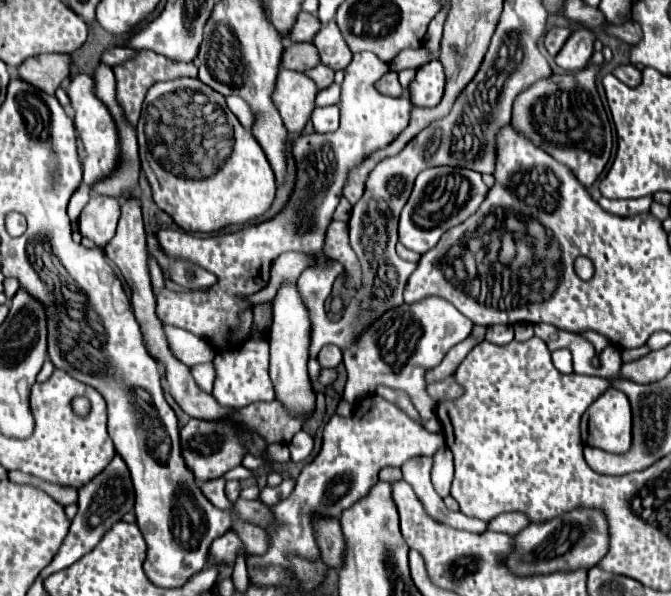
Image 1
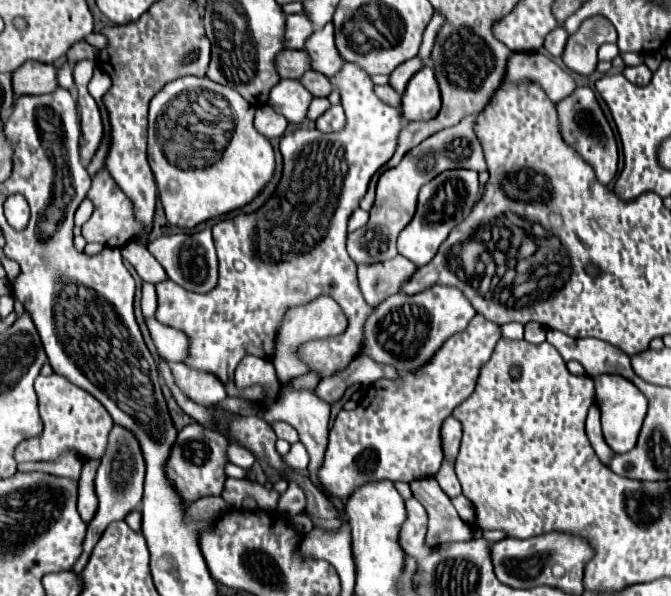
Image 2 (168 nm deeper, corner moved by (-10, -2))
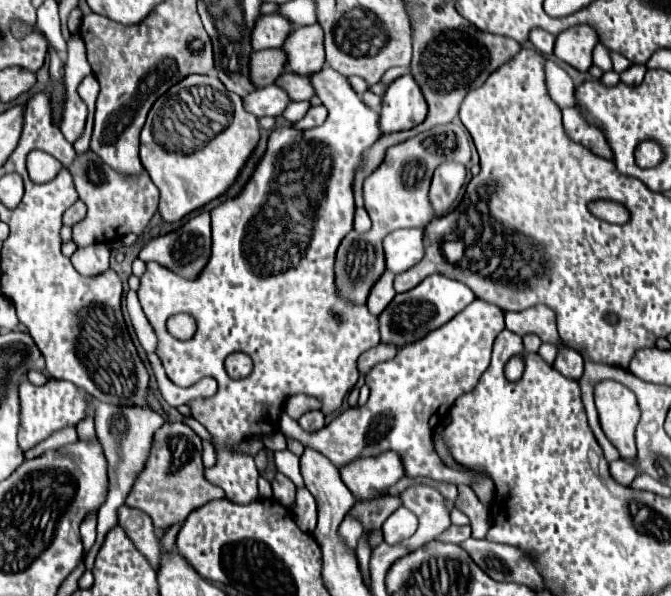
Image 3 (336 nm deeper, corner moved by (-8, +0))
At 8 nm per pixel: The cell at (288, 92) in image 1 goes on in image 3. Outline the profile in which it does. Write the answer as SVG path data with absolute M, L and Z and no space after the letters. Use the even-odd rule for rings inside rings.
M276 84L266 86L266 88L258 88L258 90L250 92L250 96L244 96L242 100L244 100L244 108L248 112L252 112L256 118L280 116L290 102L286 92L282 88L278 88Z

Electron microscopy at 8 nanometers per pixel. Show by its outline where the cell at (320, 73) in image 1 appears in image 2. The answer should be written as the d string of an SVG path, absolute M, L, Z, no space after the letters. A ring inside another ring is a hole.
M308 70L300 82L314 94L314 96L328 96L332 92L332 82L330 78L326 78L324 74L316 72L316 70Z

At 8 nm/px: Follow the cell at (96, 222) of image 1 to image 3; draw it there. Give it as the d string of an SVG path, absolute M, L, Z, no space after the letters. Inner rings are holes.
M88 150L74 158L74 162L70 164L70 174L74 178L80 200L88 206L86 218L72 228L74 242L80 248L96 242L114 244L130 232L140 236L158 210L158 188L150 180L148 172L124 176L120 172L114 172L114 168L110 168L108 164L102 164L102 160L98 160L98 156Z

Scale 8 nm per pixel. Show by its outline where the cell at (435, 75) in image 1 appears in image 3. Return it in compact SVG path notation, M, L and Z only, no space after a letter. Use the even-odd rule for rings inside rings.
M400 76L388 84L382 96L380 110L380 132L390 134L398 130L410 130L426 118L426 102L424 96L414 82L414 78Z

